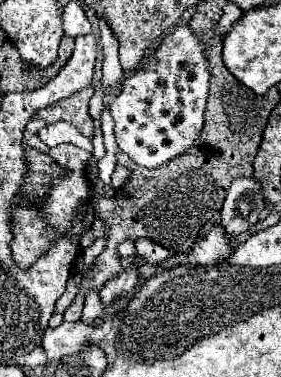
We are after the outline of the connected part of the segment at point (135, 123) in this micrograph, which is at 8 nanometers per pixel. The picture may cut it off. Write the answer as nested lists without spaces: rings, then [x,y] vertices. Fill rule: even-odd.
[[[178,26],[164,38],[154,58],[148,58],[124,80],[122,92],[110,104],[118,148],[144,168],[158,168],[186,152],[204,126],[208,80],[210,72],[200,38],[188,26]]]

